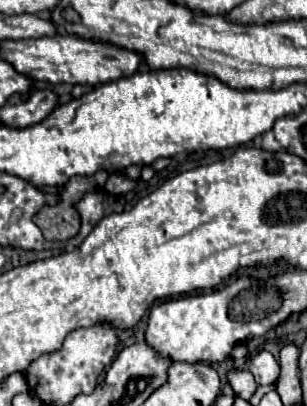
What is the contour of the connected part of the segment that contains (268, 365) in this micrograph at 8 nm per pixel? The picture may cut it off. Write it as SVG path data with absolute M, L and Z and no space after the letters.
M261 350L249 360L249 370L259 386L267 386L279 378L279 364L271 352Z

